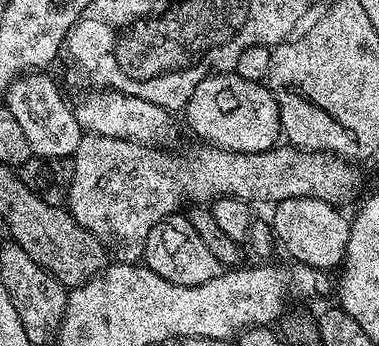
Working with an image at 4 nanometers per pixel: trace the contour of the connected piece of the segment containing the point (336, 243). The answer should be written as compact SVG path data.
M292 198L276 203L272 207L271 229L276 241L285 245L285 250L294 258L294 263L310 266L325 272L332 266L340 267L345 260L345 249L349 244L350 219L340 214L332 202L318 198Z

